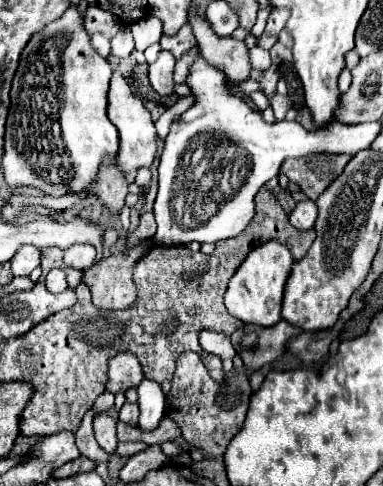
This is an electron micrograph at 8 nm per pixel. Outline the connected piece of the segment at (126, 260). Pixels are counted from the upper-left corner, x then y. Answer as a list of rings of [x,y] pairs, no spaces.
[[[144,243],[128,249],[126,253],[110,255],[84,271],[84,283],[92,291],[92,303],[98,309],[126,309],[136,299],[136,287],[132,283],[132,269],[136,261],[146,255]]]

